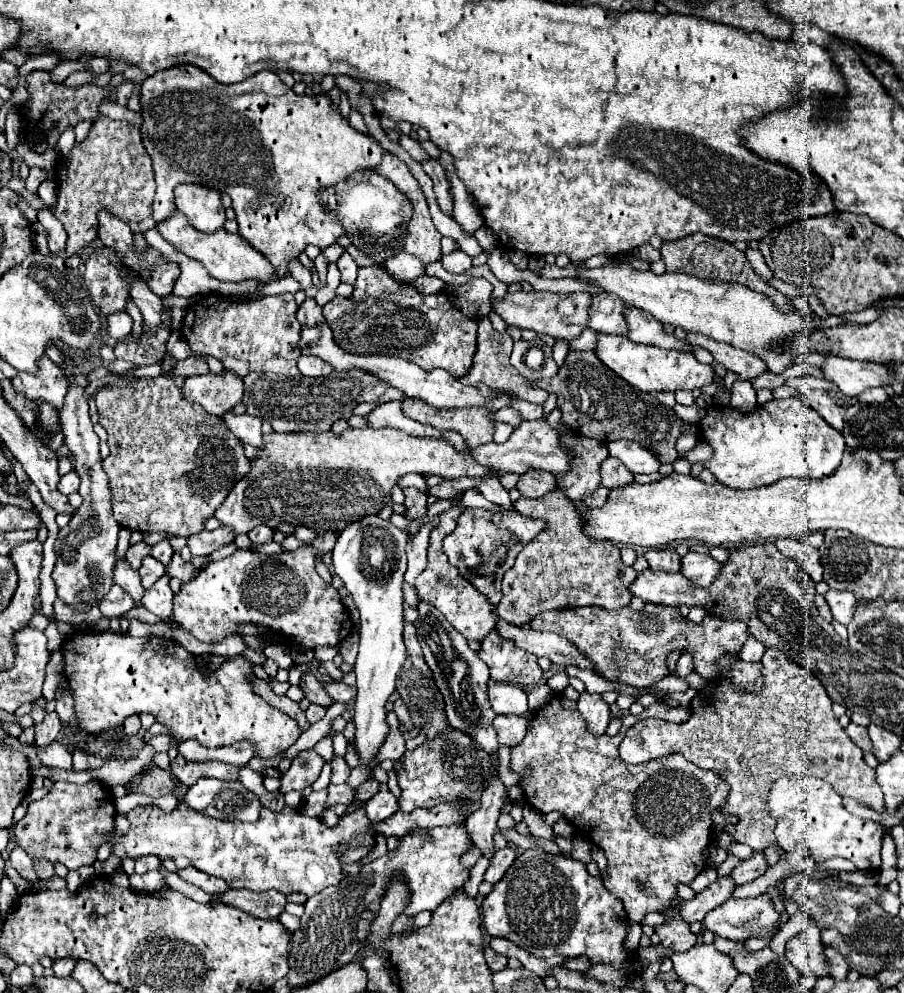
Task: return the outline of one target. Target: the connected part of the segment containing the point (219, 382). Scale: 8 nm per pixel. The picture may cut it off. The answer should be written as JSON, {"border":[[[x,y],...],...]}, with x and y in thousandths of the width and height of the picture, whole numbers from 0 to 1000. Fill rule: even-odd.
{"border":[[[236,375],[225,379],[207,379],[202,387],[202,399],[209,405],[225,409],[236,419],[256,415],[269,401],[269,383],[256,375],[240,379]]]}

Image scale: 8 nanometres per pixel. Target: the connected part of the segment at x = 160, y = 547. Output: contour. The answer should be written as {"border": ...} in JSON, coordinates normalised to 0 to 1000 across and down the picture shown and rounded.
{"border":[[[183,542],[183,544],[178,544],[178,546],[174,546],[169,552],[167,552],[167,560],[169,562],[174,562],[178,568],[187,568],[189,566],[189,560],[191,560],[191,552],[189,552],[189,548],[187,548],[187,544]]]}

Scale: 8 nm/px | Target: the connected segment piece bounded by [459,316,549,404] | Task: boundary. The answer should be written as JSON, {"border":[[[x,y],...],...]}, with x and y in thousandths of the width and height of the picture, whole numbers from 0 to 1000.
{"border":[[[534,318],[530,320],[530,332],[528,332],[528,354],[525,354],[525,361],[523,361],[523,367],[521,367],[521,373],[508,381],[514,389],[530,389],[530,387],[539,387],[545,395],[550,397],[565,397],[565,399],[572,399],[574,403],[583,403],[587,407],[601,407],[605,403],[605,393],[601,391],[592,391],[587,389],[574,375],[570,375],[570,371],[565,369],[563,365],[563,359],[565,359],[565,352],[567,352],[567,342],[561,334],[550,334],[541,320]]]}

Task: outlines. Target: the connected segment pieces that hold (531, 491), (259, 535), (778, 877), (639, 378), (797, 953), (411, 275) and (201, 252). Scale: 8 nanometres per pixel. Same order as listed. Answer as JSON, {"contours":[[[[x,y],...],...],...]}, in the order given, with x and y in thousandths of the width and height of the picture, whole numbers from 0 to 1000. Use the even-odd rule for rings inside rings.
{"contours":[[[[585,473],[583,477],[576,477],[572,483],[572,493],[576,499],[596,502],[610,493],[614,493],[614,481],[605,477],[603,473]]],[[[284,530],[273,540],[275,540],[280,550],[287,550],[287,548],[293,548],[293,546],[302,544],[302,534],[298,530]]],[[[882,850],[879,856],[868,858],[857,872],[851,872],[844,882],[835,884],[835,888],[826,888],[826,892],[813,892],[811,904],[831,904],[831,902],[842,902],[853,894],[860,894],[862,888],[866,888],[873,882],[879,880],[897,880],[899,878],[899,864],[893,860],[893,854]]],[[[660,336],[660,348],[658,356],[663,359],[665,365],[680,377],[685,377],[691,385],[702,389],[709,395],[747,395],[747,393],[769,393],[778,391],[780,387],[789,385],[789,371],[782,367],[775,367],[767,361],[762,354],[751,354],[751,352],[733,352],[716,346],[705,346],[698,344],[694,338],[683,338],[683,336]]],[[[893,926],[893,935],[871,949],[868,965],[884,977],[886,983],[919,983],[915,977],[915,965],[910,961],[910,949],[906,945],[906,935],[899,926]]],[[[444,254],[439,256],[437,260],[433,260],[428,266],[426,266],[426,272],[439,282],[439,284],[457,284],[459,280],[468,278],[470,276],[470,266],[463,264],[463,260],[459,260],[457,256],[450,256],[450,254]]],[[[194,211],[185,224],[178,224],[174,228],[174,232],[178,234],[178,238],[194,248],[196,254],[222,264],[227,268],[227,272],[247,284],[267,284],[267,282],[287,282],[293,284],[298,280],[304,278],[304,270],[295,264],[295,260],[291,256],[287,256],[282,250],[278,250],[278,246],[273,246],[264,236],[253,236],[247,230],[240,232],[238,236],[220,236],[220,232],[216,232],[207,220],[202,220],[202,216],[198,216],[198,211]]]]}

